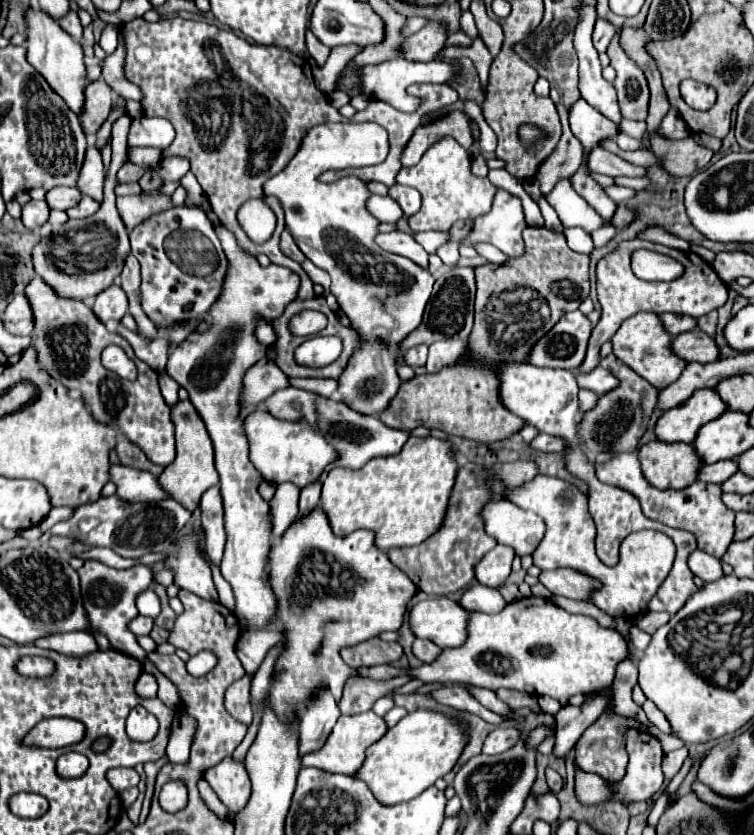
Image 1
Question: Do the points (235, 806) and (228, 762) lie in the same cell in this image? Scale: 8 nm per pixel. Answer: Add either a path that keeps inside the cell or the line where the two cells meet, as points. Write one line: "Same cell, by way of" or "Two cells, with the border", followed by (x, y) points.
Same cell, by way of (227, 792)

